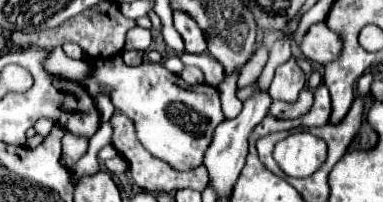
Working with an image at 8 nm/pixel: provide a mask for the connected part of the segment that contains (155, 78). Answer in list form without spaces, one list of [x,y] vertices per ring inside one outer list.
[[[121,55],[97,59],[89,77],[79,83],[93,99],[107,95],[115,109],[133,121],[137,141],[153,157],[165,161],[175,171],[187,171],[203,165],[203,155],[213,141],[215,127],[225,119],[215,87],[205,83],[189,85],[167,71],[161,63],[153,61],[129,67],[123,63]]]

